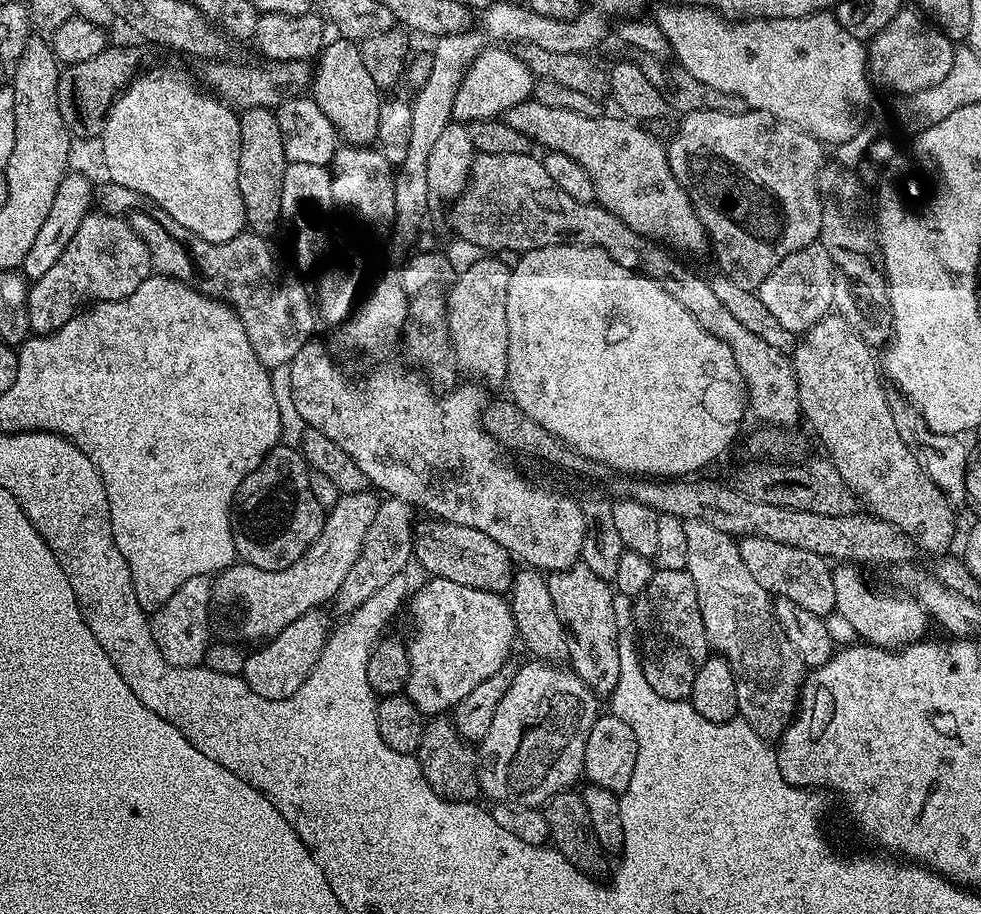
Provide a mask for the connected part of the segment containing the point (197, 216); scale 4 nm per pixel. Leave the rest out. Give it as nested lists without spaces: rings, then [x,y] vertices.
[[[152,68],[149,72],[141,71],[133,79],[132,83],[117,96],[108,115],[104,117],[104,129],[100,131],[98,145],[100,152],[104,155],[104,168],[108,171],[107,179],[118,186],[126,186],[126,190],[138,190],[146,194],[174,222],[186,226],[190,234],[198,234],[198,238],[206,238],[206,242],[230,242],[239,232],[245,231],[246,221],[244,219],[244,203],[242,202],[242,190],[238,190],[238,154],[240,153],[240,117],[228,105],[216,99],[215,95],[198,89],[192,85],[192,80],[180,68]]]

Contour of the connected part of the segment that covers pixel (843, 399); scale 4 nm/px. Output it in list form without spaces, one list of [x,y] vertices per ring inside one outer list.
[[[838,314],[823,316],[814,326],[810,326],[810,330],[797,339],[796,349],[790,353],[792,369],[798,378],[798,396],[801,400],[803,419],[805,421],[808,419],[812,423],[813,430],[820,435],[820,440],[824,443],[825,450],[828,451],[825,452],[827,459],[832,461],[833,466],[838,470],[838,474],[842,474],[842,482],[846,482],[846,486],[850,486],[850,490],[856,495],[857,501],[871,515],[875,516],[877,520],[885,520],[901,528],[912,539],[912,543],[917,549],[925,548],[928,552],[936,552],[935,554],[947,553],[951,549],[948,547],[951,546],[952,539],[956,536],[956,516],[952,513],[954,511],[953,505],[948,497],[944,495],[943,490],[922,470],[922,466],[916,460],[915,452],[906,446],[906,442],[902,442],[902,438],[898,438],[898,430],[894,430],[894,418],[892,417],[892,406],[889,397],[884,397],[884,392],[880,389],[882,372],[878,367],[878,360],[872,357],[872,352],[874,352],[873,345],[865,342]]]

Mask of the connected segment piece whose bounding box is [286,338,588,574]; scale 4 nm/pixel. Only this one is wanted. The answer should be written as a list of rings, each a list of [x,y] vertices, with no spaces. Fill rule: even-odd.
[[[316,338],[309,340],[306,346],[302,346],[302,350],[298,350],[298,354],[294,354],[291,364],[287,365],[287,395],[294,398],[295,409],[302,414],[307,427],[326,434],[326,438],[331,438],[336,445],[342,446],[342,450],[346,450],[346,454],[350,454],[350,458],[354,458],[354,462],[358,462],[358,468],[362,470],[362,474],[366,474],[369,485],[375,486],[381,493],[388,492],[384,494],[389,497],[408,501],[415,509],[425,508],[428,511],[425,513],[429,517],[449,520],[452,524],[470,526],[474,530],[482,530],[482,534],[490,534],[490,538],[494,538],[494,542],[498,542],[498,546],[505,548],[509,556],[523,562],[527,567],[537,569],[545,574],[561,572],[571,568],[573,564],[583,557],[584,539],[588,533],[588,523],[580,509],[580,500],[577,497],[567,496],[566,493],[559,492],[556,488],[543,488],[540,484],[528,484],[527,478],[514,465],[508,464],[507,458],[509,459],[509,457],[506,455],[505,449],[484,429],[484,410],[489,407],[490,399],[488,400],[487,394],[483,392],[485,389],[479,383],[460,384],[453,392],[446,393],[439,400],[428,389],[428,384],[423,380],[423,378],[425,379],[423,375],[420,375],[421,377],[407,376],[404,372],[395,372],[394,369],[380,364],[369,374],[368,381],[365,384],[351,384],[348,381],[347,374],[336,365],[335,358],[337,359],[337,357],[330,351],[329,345],[327,343],[324,343],[325,345],[319,344],[318,340]]]

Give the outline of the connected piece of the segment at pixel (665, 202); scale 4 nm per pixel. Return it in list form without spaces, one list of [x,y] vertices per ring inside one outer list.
[[[529,98],[510,109],[506,119],[510,126],[514,126],[514,130],[526,134],[526,138],[532,141],[533,145],[540,147],[541,144],[541,149],[561,152],[574,158],[574,162],[578,162],[578,166],[582,166],[582,170],[590,174],[590,182],[594,182],[595,203],[610,210],[623,224],[630,226],[630,230],[657,241],[677,253],[707,253],[710,248],[708,235],[694,210],[692,197],[686,194],[686,190],[670,170],[667,147],[663,143],[659,144],[644,129],[647,127],[616,116],[611,114],[583,116],[574,114],[574,110],[554,110],[550,106],[542,106],[542,102]]]

